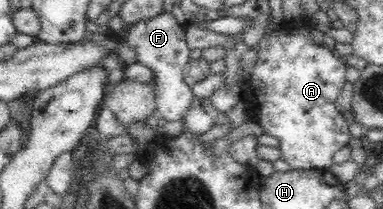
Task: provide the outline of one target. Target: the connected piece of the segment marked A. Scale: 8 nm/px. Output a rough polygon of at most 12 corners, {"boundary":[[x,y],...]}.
{"boundary":[[310,23],[270,27],[245,101],[290,170],[352,138],[346,65]]}

